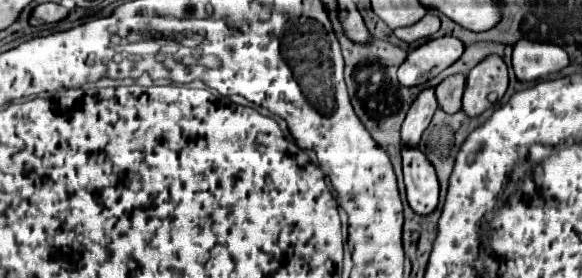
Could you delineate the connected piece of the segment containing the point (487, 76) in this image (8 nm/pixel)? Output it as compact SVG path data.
M488 55L468 73L462 109L470 117L476 117L494 105L494 101L490 101L490 93L496 93L500 99L506 89L508 89L508 67L504 59L498 55Z

